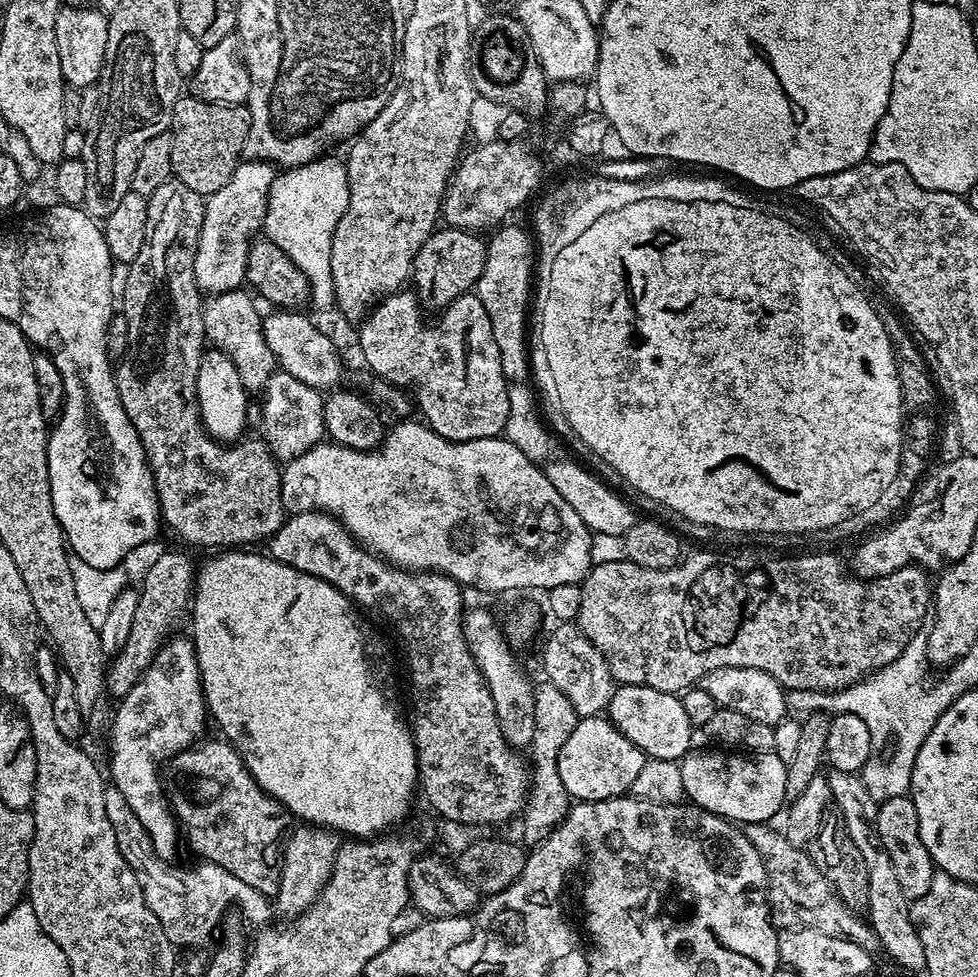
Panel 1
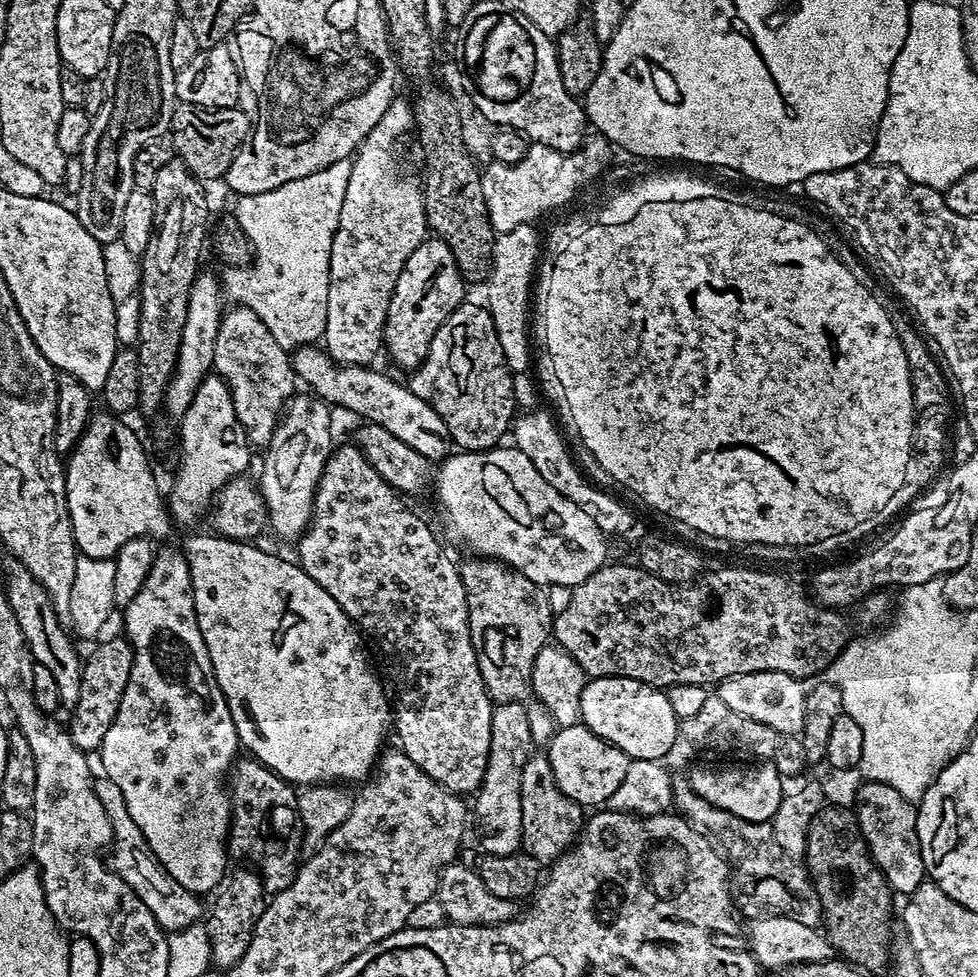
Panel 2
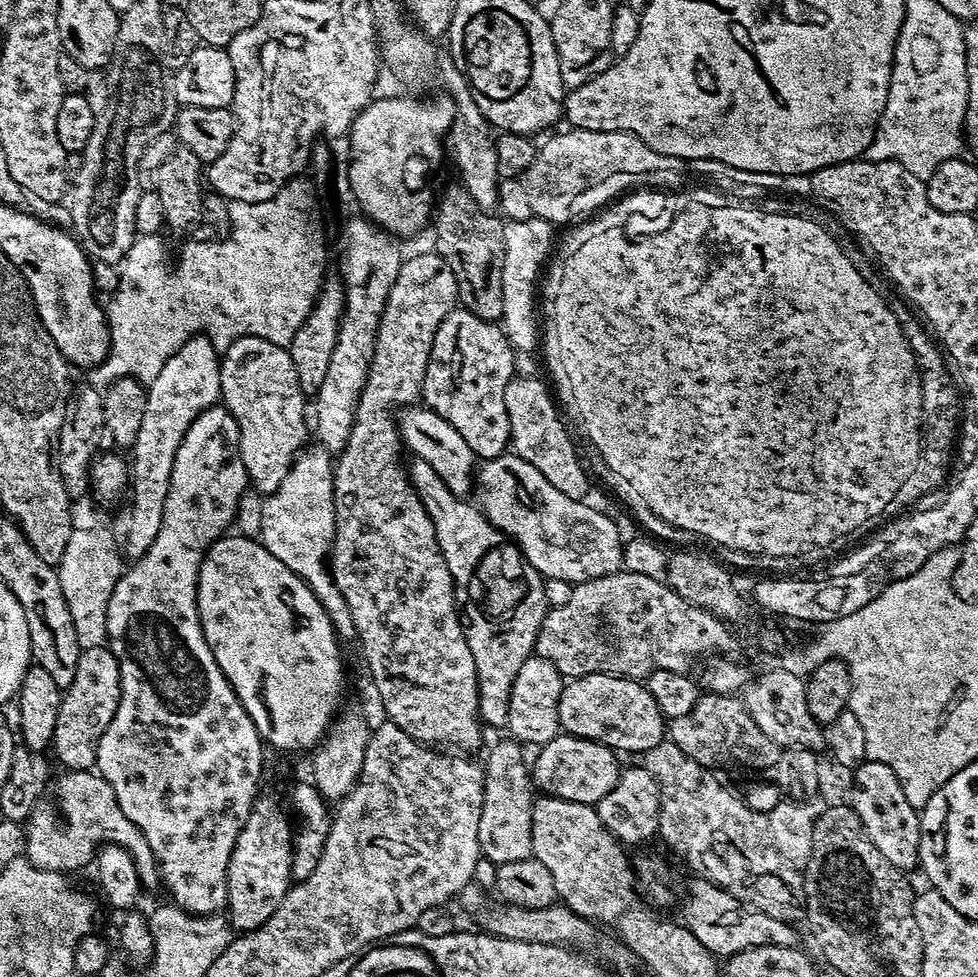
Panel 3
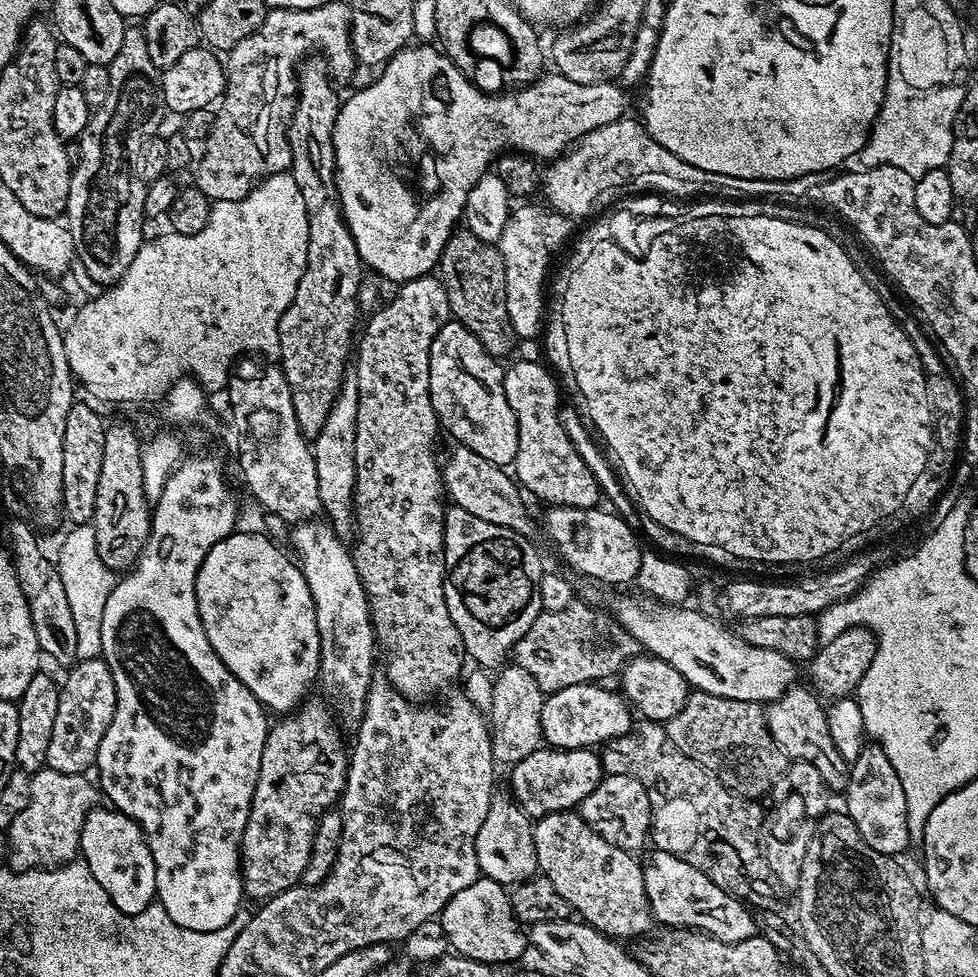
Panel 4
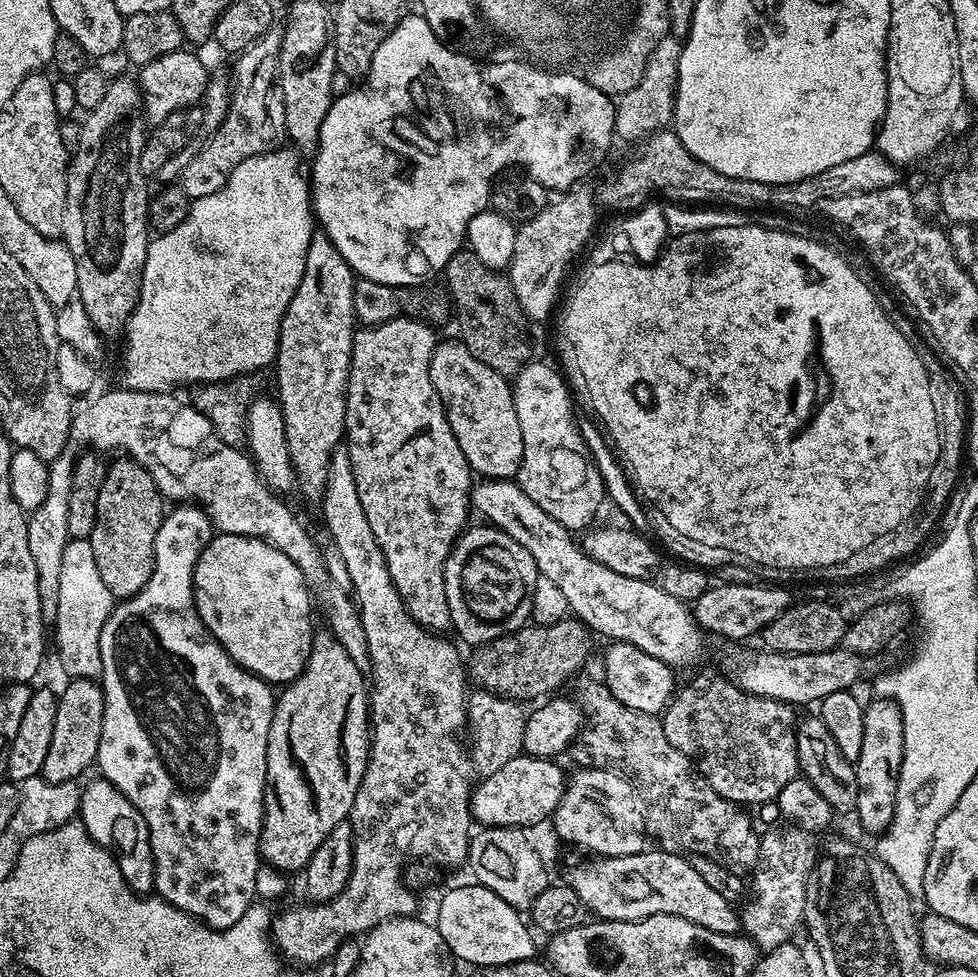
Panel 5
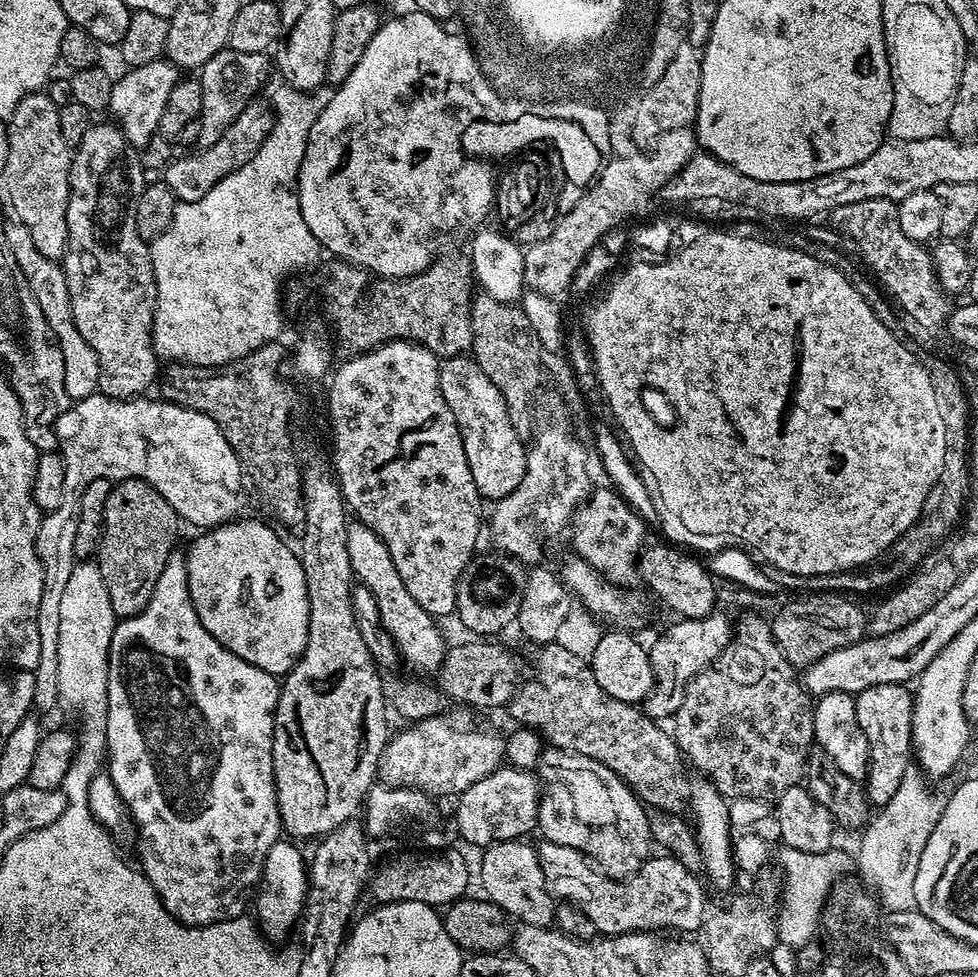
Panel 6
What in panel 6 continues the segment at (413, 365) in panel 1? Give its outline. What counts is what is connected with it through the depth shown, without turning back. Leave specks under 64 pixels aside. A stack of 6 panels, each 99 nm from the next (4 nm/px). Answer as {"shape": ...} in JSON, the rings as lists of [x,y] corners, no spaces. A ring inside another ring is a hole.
{"shape":[[[467,355],[447,357],[440,365],[440,389],[446,398],[446,406],[455,414],[466,450],[466,462],[470,462],[470,474],[474,474],[474,486],[478,486],[485,501],[495,502],[518,490],[518,482],[526,474],[528,453],[525,441],[518,438],[506,410],[500,388],[486,378],[475,359]]]}

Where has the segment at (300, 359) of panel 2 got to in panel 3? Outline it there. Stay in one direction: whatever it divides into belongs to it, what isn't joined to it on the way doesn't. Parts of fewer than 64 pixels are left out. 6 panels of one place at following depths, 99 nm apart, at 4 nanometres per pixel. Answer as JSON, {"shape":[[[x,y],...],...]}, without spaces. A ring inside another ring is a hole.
{"shape":[[[408,406],[399,413],[398,427],[401,445],[407,451],[409,448],[415,459],[428,463],[437,472],[438,478],[442,478],[442,482],[450,486],[455,496],[464,498],[469,495],[467,492],[471,488],[473,491],[478,457],[470,450],[470,446],[466,446],[462,434],[458,434],[458,430],[454,430],[454,426],[450,426],[446,418],[442,418],[427,406]]]}

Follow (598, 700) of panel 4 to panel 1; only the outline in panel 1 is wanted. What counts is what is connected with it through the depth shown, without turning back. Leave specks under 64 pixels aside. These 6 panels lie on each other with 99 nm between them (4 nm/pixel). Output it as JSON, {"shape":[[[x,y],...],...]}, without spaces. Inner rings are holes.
{"shape":[[[621,684],[612,693],[606,716],[622,735],[643,750],[645,757],[679,761],[693,747],[694,729],[690,718],[686,718],[686,710],[682,710],[677,693],[654,690],[650,686]]]}

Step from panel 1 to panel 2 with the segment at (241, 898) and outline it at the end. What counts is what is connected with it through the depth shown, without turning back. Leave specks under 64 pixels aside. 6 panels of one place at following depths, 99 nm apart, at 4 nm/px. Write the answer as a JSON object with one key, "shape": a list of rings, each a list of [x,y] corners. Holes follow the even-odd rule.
{"shape":[[[106,778],[95,781],[96,797],[100,800],[106,810],[106,814],[112,823],[112,860],[110,856],[110,867],[117,876],[122,878],[142,898],[146,910],[154,914],[158,926],[164,929],[165,933],[171,934],[181,932],[184,928],[189,928],[192,924],[201,923],[202,908],[200,912],[201,897],[195,892],[186,890],[166,874],[166,870],[158,862],[158,858],[150,850],[142,830],[138,830],[138,825],[134,823],[134,818],[130,818],[130,810],[126,810],[126,798],[122,798],[122,790],[114,786]]]}

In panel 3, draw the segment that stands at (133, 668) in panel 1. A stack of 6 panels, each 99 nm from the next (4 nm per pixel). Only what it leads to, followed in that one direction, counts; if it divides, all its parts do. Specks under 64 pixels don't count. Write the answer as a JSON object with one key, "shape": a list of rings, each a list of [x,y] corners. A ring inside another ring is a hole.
{"shape":[[[85,648],[74,666],[74,682],[63,689],[58,706],[58,726],[54,726],[51,751],[74,772],[95,769],[98,758],[98,742],[106,734],[106,726],[114,718],[120,701],[120,671],[118,658],[114,658],[111,648]]]}

